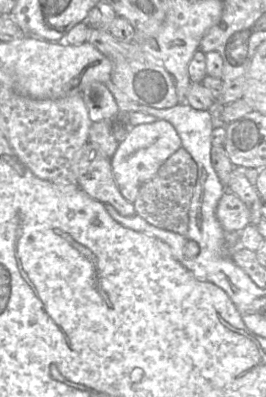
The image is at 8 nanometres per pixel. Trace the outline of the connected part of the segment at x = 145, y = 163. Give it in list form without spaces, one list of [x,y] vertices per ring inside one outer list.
[[[157,119],[153,123],[128,127],[124,140],[110,158],[114,179],[123,197],[133,203],[140,187],[151,180],[162,164],[181,147],[182,143],[177,131],[165,120]]]

